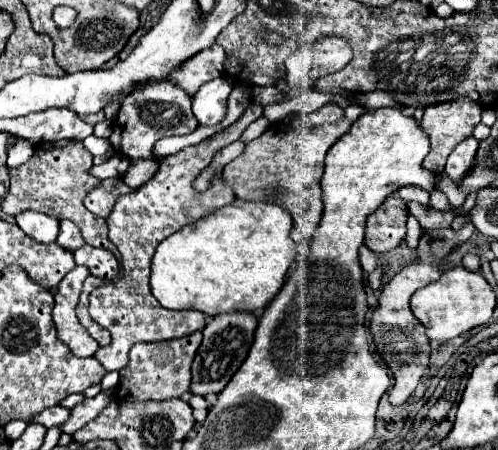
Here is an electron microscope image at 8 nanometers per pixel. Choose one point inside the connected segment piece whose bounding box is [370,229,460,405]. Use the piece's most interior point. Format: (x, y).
(402, 341)

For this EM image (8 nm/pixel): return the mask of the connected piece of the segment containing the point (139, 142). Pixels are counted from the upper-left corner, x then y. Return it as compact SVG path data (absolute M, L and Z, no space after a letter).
M168 81L146 85L122 101L120 113L112 123L112 147L126 157L150 159L152 147L158 139L168 135L186 135L196 129L196 119L190 115L192 111L188 107L188 95L180 87Z

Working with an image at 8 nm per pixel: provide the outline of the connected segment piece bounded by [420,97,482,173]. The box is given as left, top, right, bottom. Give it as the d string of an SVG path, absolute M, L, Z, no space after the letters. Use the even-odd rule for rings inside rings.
M458 97L454 101L446 101L446 103L436 103L436 105L428 105L426 111L424 111L424 117L422 117L422 127L424 131L430 135L430 143L432 143L432 149L430 153L426 155L424 159L424 167L430 169L430 171L442 171L444 165L446 165L446 159L448 155L452 153L452 149L466 137L472 135L472 129L480 123L480 113L482 113L482 107L472 101L470 97Z

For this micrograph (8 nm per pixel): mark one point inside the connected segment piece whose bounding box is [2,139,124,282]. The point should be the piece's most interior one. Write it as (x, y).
(55, 181)

